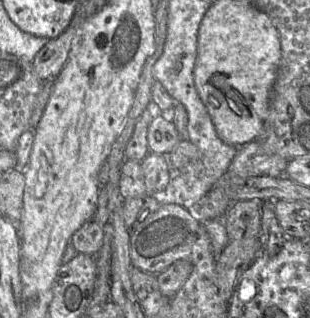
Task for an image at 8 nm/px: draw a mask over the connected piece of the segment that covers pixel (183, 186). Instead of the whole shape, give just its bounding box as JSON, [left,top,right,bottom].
[163,118,238,209]

